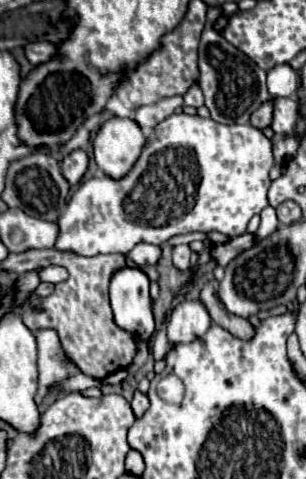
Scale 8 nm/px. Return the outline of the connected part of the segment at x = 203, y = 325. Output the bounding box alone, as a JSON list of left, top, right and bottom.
[167,300,211,344]

